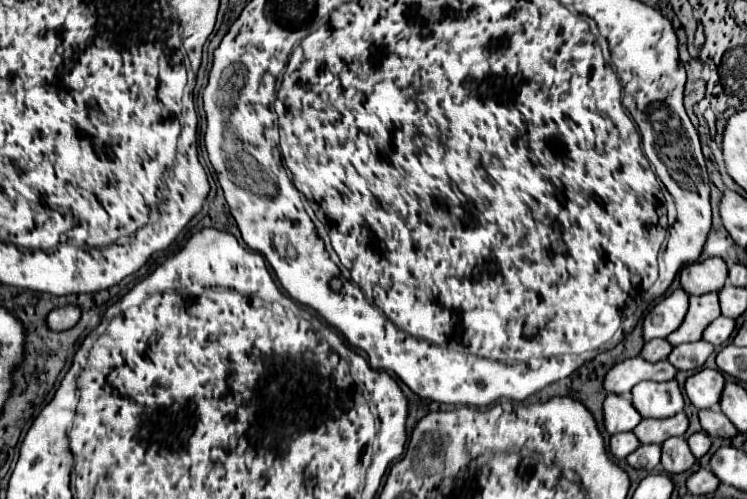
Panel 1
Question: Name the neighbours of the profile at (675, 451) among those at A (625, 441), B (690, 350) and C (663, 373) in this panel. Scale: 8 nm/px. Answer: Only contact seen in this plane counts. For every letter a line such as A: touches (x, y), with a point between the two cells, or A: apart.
A: apart
B: apart
C: apart

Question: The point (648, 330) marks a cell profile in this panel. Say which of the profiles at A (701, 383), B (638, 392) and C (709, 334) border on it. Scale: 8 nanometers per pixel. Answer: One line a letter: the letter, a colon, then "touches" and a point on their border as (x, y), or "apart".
A: apart
B: apart
C: apart

